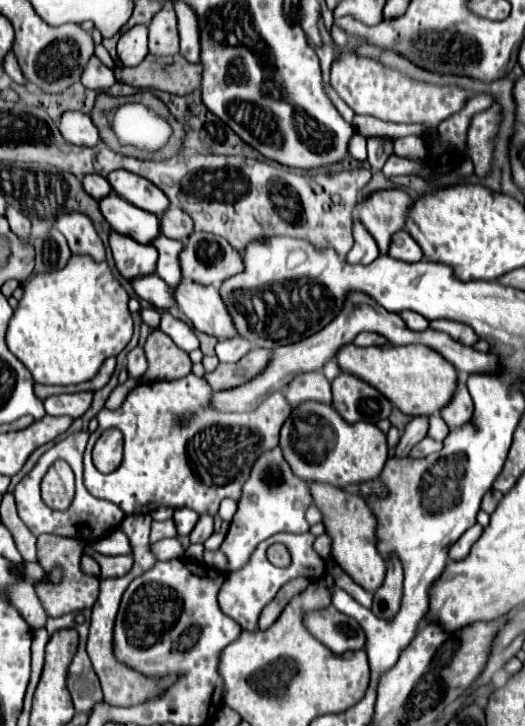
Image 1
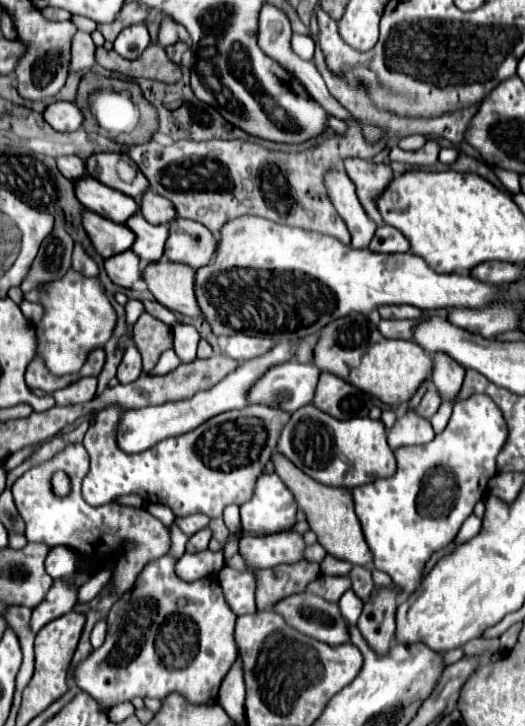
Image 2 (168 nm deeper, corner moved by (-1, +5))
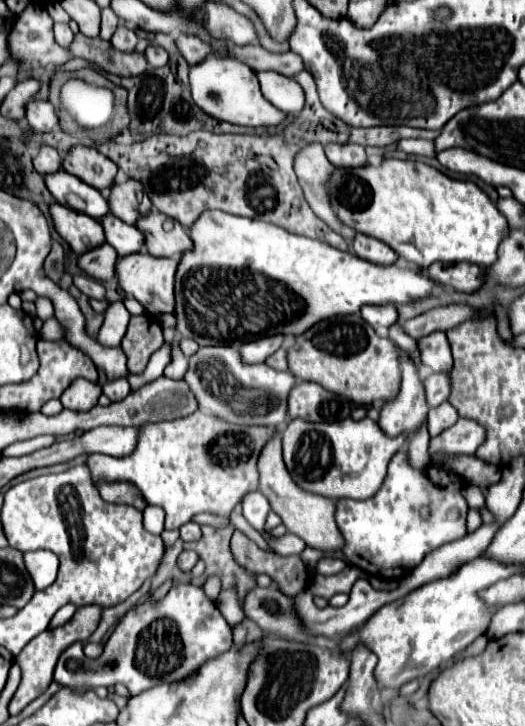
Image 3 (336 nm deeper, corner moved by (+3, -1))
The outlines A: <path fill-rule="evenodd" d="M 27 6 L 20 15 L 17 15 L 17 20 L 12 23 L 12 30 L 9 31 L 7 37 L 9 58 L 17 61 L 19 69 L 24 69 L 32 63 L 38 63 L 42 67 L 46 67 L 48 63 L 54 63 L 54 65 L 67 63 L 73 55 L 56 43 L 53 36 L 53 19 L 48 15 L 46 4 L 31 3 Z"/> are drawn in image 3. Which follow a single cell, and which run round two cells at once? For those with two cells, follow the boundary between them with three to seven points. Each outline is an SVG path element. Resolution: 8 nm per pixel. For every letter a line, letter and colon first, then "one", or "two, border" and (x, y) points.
A: one

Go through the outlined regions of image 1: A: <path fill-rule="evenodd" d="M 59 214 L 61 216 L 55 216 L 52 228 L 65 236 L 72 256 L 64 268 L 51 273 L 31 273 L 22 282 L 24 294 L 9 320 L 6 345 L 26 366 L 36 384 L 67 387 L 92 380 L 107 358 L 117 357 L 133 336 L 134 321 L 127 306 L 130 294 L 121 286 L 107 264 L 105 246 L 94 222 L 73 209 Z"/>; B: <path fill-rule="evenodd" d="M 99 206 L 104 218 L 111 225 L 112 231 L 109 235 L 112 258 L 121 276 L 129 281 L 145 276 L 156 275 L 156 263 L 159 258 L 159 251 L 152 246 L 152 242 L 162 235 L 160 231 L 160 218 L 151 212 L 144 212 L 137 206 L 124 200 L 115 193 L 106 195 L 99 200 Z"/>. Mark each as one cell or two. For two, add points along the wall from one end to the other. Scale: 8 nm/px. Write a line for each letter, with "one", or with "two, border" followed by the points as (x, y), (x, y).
A: two, border (72, 254), (87, 254), (97, 261), (105, 260)
B: two, border (112, 231), (114, 230), (132, 237), (140, 243), (151, 245)

